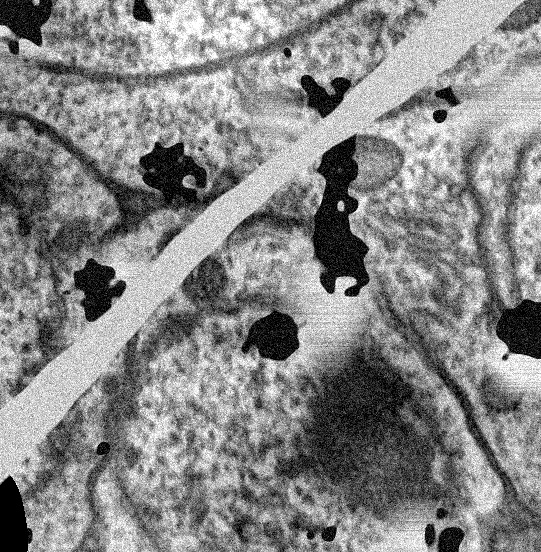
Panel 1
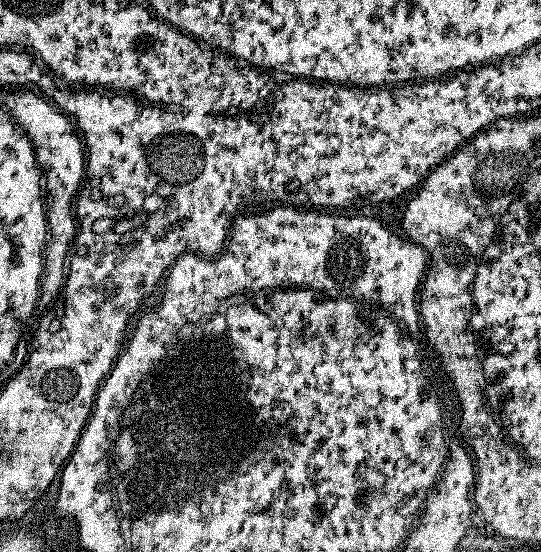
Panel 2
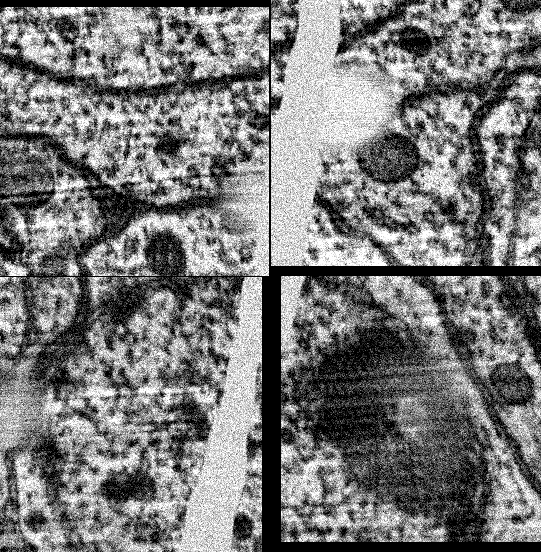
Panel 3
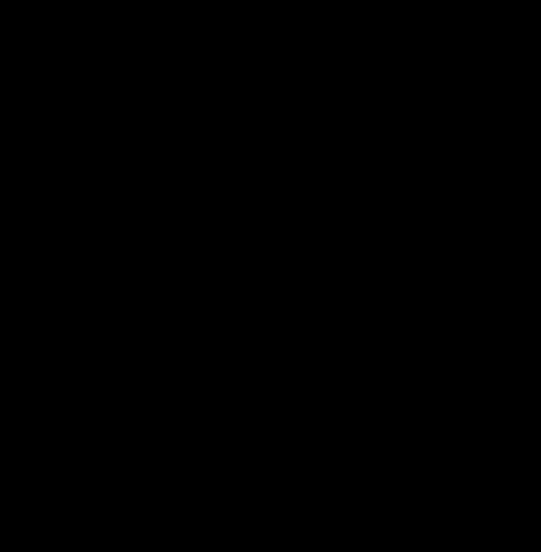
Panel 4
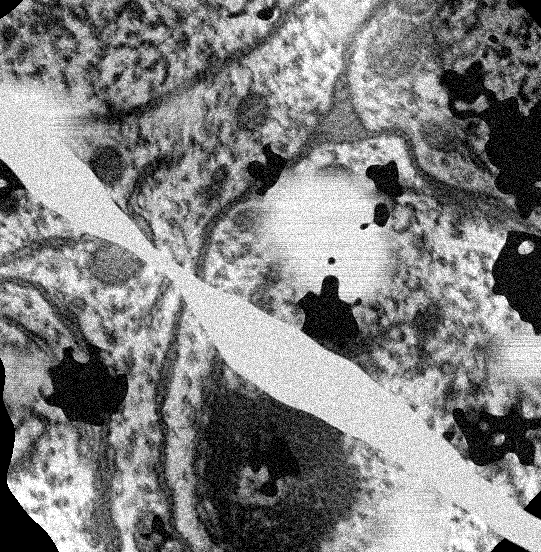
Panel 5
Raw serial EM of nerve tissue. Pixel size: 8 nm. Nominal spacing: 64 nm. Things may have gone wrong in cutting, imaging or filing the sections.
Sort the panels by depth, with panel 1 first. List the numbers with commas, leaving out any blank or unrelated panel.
1, 2, 3, 5

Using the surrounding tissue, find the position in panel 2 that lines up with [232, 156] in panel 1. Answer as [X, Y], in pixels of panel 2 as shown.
[292, 168]

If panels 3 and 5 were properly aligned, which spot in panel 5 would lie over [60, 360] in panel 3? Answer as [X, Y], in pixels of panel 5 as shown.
[479, 216]

